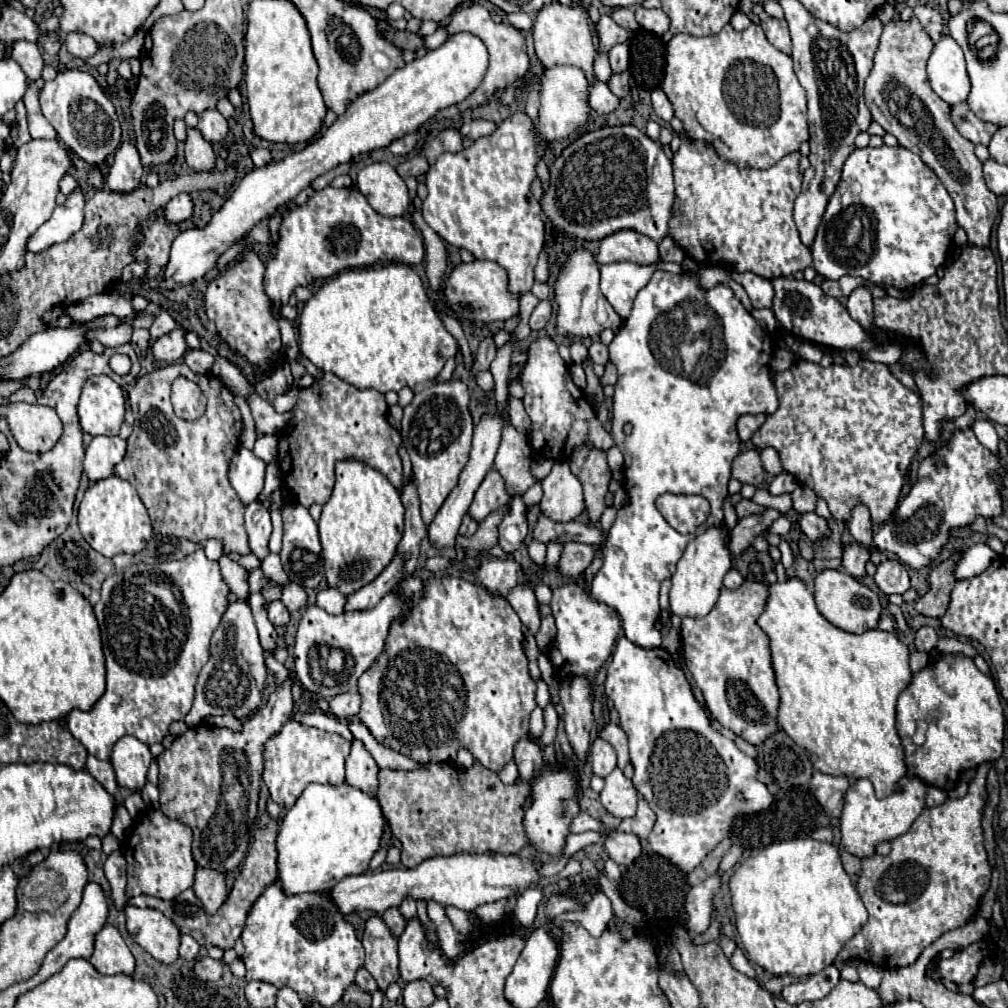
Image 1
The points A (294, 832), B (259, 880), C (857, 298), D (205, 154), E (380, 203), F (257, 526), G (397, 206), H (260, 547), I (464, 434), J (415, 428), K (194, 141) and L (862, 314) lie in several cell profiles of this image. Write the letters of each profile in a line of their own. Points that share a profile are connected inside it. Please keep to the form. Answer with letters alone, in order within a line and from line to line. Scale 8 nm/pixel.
A
B
C L
D K
E G
F H
I J

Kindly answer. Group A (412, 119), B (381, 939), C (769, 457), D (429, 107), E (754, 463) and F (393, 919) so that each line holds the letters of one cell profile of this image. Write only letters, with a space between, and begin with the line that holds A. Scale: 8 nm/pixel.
A D
B
C
E
F

